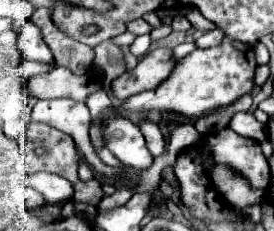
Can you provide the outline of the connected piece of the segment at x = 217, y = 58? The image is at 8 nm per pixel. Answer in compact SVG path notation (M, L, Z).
M224 38L224 42L216 48L208 50L194 50L186 58L174 66L174 74L162 82L162 86L156 86L154 90L144 90L142 94L134 94L126 98L120 106L114 106L118 114L132 116L136 120L148 118L150 112L176 112L184 118L200 118L212 110L218 110L222 106L232 104L246 92L254 88L254 48L246 46L244 42Z

